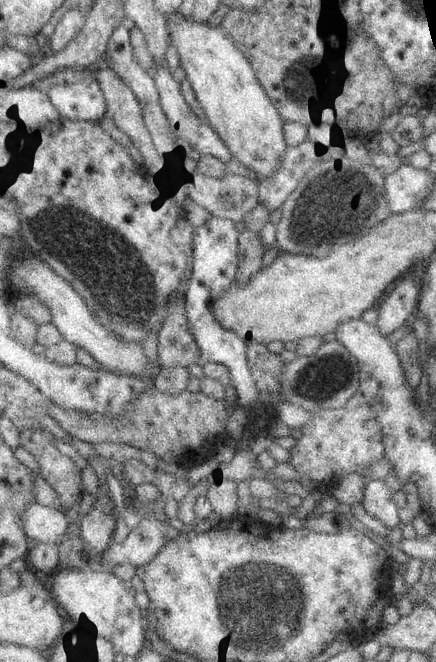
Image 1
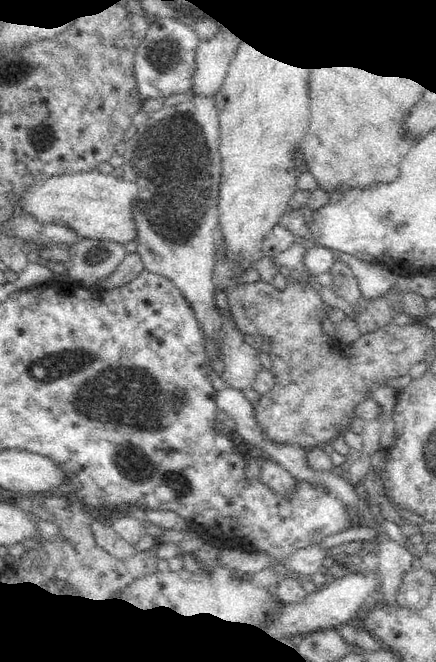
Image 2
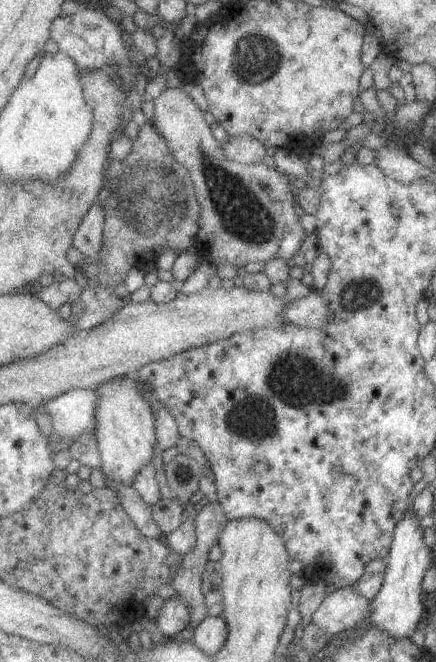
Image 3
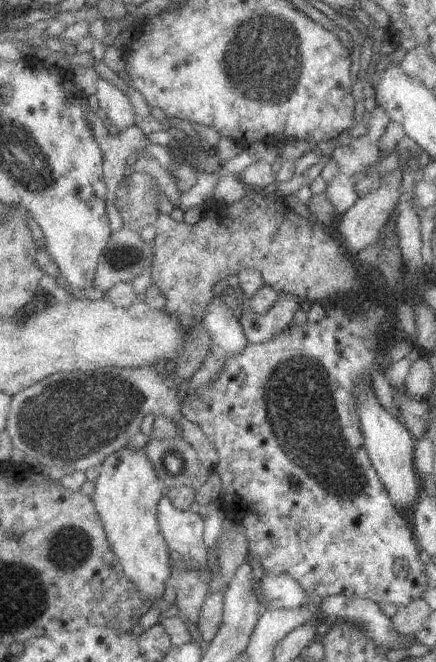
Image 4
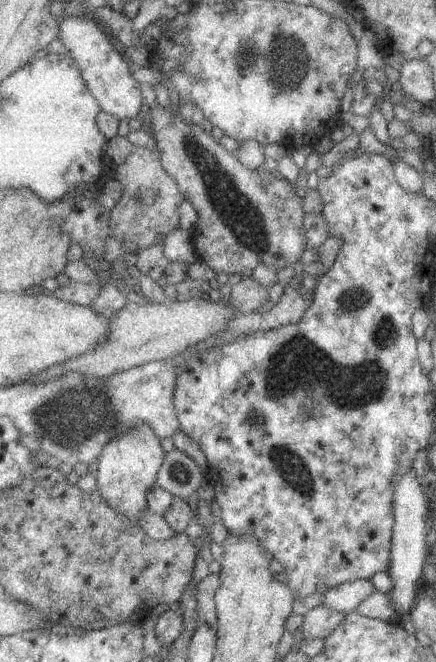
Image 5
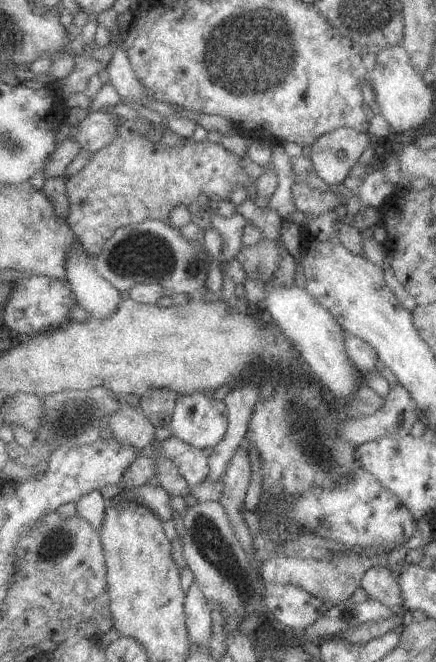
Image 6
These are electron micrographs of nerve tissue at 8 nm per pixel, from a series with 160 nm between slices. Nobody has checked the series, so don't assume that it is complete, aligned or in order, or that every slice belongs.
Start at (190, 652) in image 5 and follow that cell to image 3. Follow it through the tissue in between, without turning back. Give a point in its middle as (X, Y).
(210, 634)

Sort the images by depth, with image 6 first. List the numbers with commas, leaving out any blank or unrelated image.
6, 1, 4, 2, 5, 3

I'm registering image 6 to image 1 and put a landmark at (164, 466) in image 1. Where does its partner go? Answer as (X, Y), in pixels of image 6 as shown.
(309, 217)

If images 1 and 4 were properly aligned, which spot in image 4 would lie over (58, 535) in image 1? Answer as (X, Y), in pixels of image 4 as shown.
(430, 182)

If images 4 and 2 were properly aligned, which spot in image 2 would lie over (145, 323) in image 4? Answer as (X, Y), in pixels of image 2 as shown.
(245, 263)

